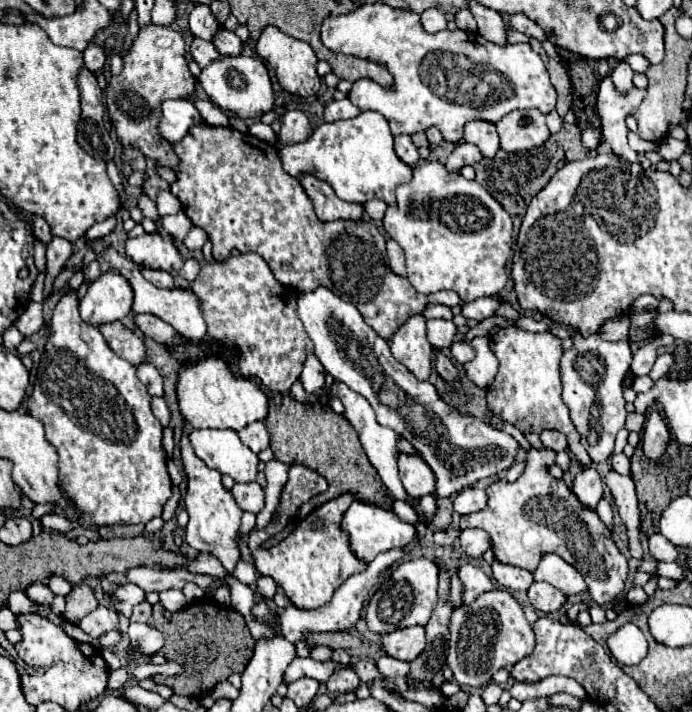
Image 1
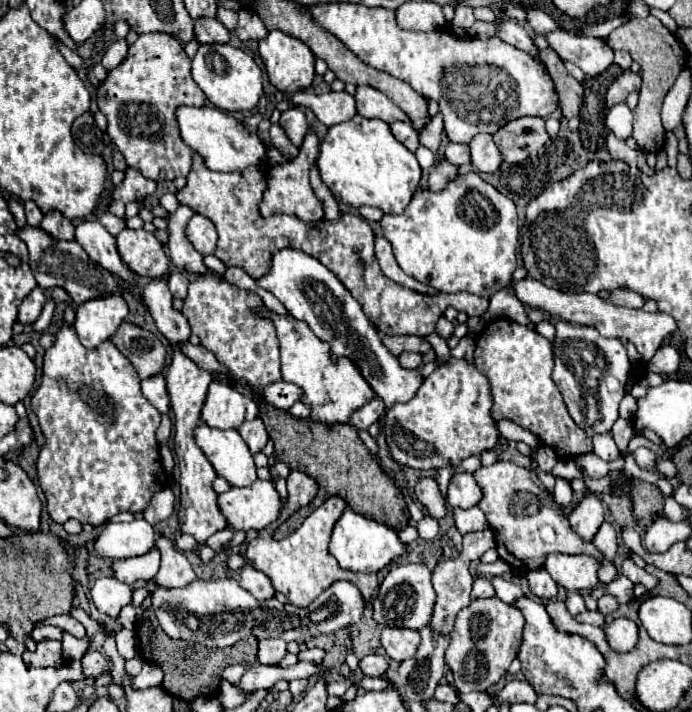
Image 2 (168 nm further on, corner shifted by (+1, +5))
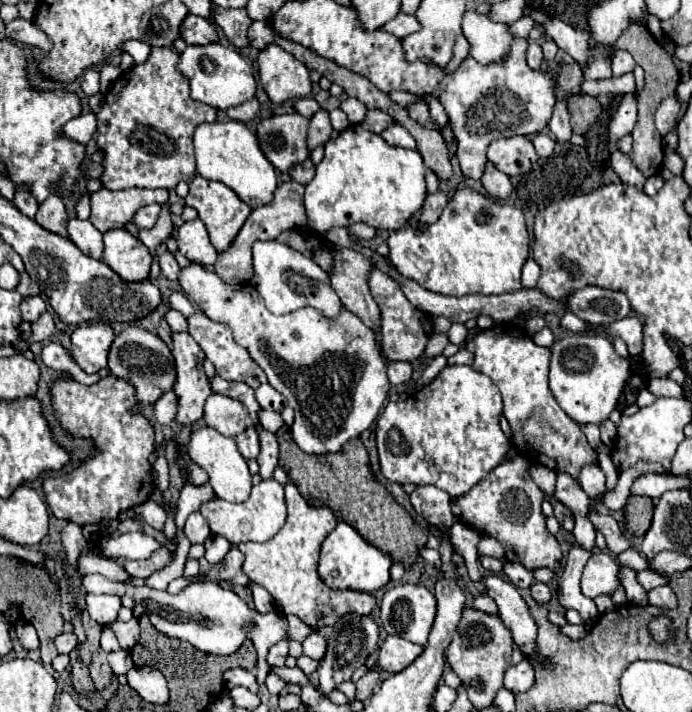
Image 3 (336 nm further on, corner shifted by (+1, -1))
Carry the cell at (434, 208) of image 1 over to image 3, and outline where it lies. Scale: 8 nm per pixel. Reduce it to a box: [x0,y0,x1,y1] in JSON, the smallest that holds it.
[386,186,530,296]

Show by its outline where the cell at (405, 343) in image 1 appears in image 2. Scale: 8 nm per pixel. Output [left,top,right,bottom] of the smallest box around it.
[398,352,422,370]

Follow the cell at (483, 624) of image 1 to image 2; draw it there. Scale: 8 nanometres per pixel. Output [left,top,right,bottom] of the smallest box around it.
[446,598,524,692]

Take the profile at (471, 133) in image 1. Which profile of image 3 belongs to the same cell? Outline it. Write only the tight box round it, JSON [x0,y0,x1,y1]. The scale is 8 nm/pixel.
[482,162,512,200]

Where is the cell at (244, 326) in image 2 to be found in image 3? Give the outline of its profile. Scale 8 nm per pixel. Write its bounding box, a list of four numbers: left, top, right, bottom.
[188,310,266,388]

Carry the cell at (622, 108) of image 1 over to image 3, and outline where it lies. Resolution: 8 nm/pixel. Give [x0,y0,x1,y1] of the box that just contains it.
[610,150,646,190]

